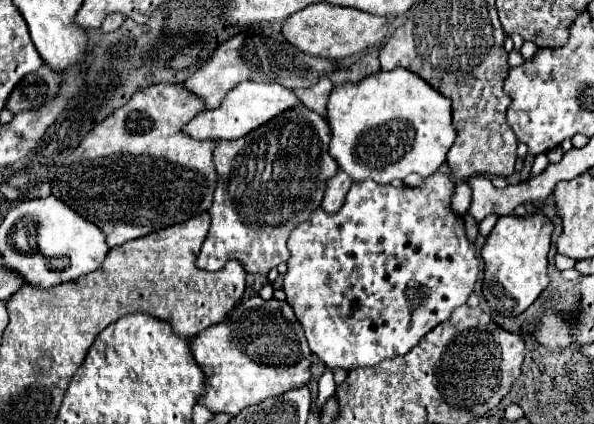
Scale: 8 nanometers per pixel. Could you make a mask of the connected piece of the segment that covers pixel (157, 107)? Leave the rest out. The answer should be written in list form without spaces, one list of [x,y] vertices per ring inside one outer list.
[[[157,83],[139,89],[127,105],[111,113],[103,123],[87,133],[79,147],[65,159],[53,179],[53,195],[79,215],[99,225],[107,235],[109,247],[117,247],[163,227],[189,221],[193,215],[197,215],[197,211],[199,215],[209,211],[217,185],[217,173],[213,165],[213,149],[217,143],[197,141],[181,131],[183,125],[201,111],[205,111],[203,99],[195,97],[195,93],[187,91],[181,83]]]

